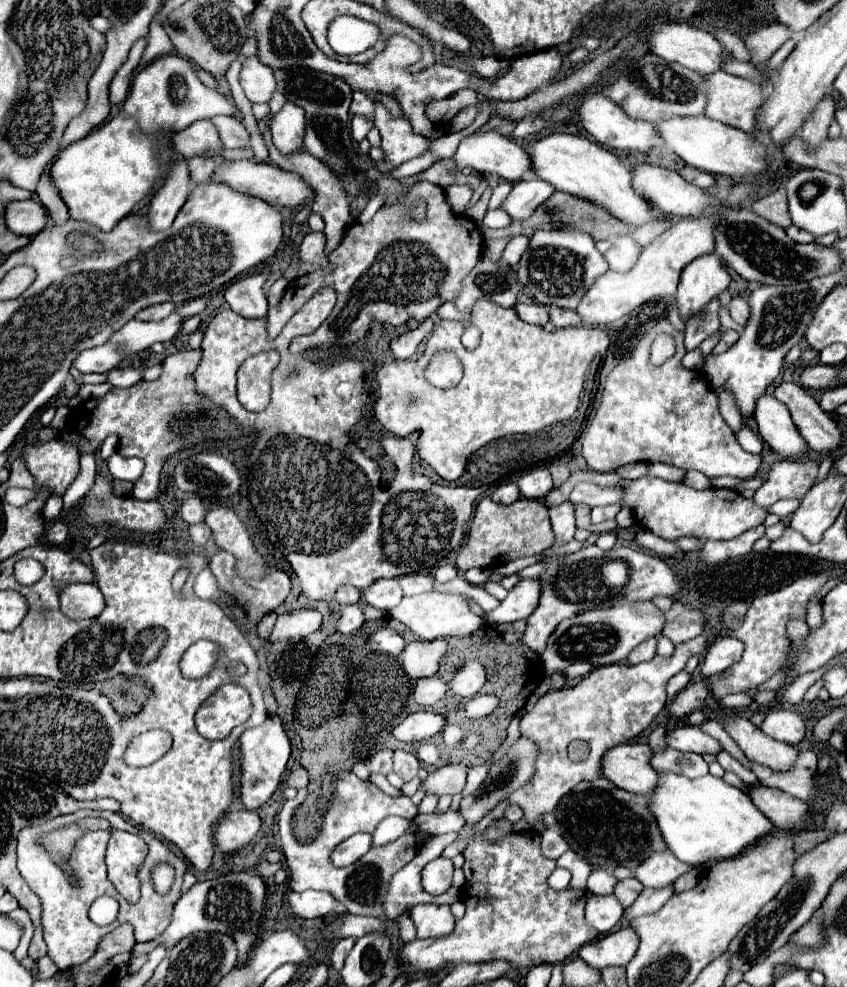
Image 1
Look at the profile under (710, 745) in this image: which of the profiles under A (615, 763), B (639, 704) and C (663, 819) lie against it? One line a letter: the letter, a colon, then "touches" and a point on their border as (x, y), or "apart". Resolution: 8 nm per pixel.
A: apart
B: apart
C: apart

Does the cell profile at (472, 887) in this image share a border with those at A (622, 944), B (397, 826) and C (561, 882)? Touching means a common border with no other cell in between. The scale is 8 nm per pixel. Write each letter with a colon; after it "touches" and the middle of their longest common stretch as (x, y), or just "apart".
A: touches (582, 946)
B: apart
C: touches (551, 886)

